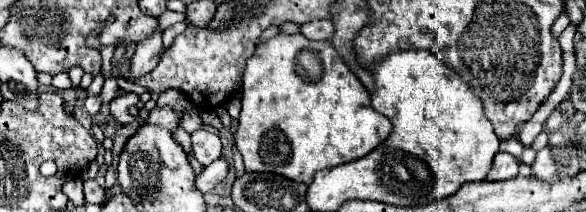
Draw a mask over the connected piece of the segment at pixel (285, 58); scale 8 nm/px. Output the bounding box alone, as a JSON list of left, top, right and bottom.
[235,33,391,185]

